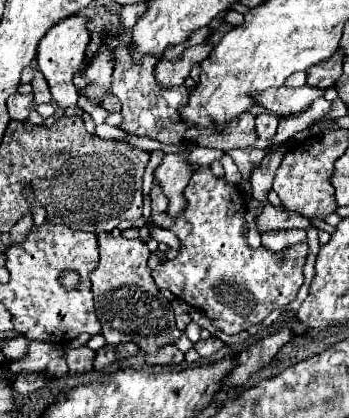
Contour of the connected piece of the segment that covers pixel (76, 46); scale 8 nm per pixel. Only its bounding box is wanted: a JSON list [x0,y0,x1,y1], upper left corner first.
[37,16,89,108]

